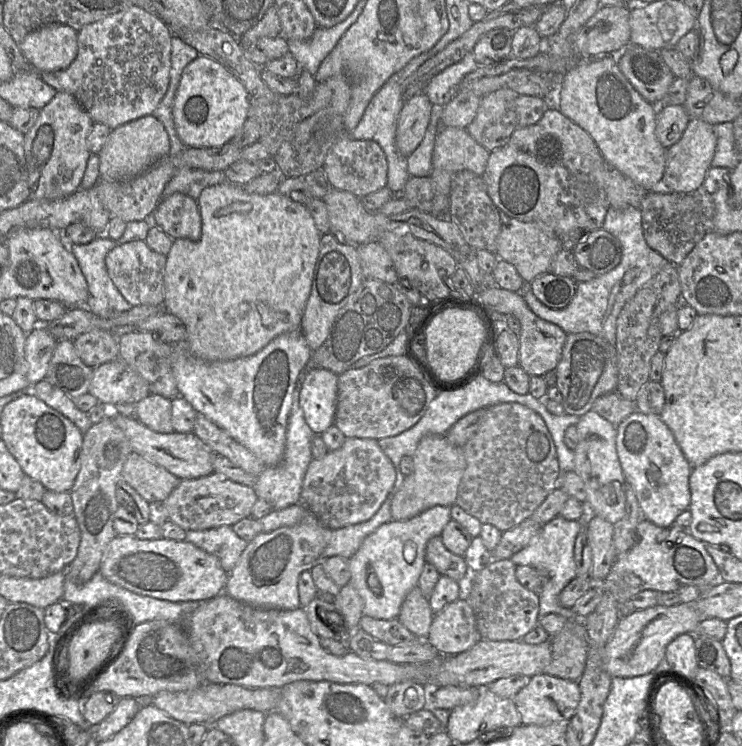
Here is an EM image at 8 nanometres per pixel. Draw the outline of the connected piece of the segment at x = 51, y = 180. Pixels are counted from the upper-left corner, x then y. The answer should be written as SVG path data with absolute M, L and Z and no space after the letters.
M57 92L40 110L36 123L25 134L24 139L30 199L56 200L70 196L80 189L91 155L87 136L93 124L93 120L75 97L66 92Z

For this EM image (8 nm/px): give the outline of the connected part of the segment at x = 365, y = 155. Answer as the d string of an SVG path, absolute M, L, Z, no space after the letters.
M343 133L327 152L323 169L334 189L346 191L358 198L387 187L388 163L384 151L371 140L355 140Z

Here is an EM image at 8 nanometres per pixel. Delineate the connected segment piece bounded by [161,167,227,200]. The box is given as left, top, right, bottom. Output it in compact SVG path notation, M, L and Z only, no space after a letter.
M182 167L176 170L174 176L166 184L161 200L176 192L198 200L204 188L224 182L227 182L227 179L223 171L206 171Z

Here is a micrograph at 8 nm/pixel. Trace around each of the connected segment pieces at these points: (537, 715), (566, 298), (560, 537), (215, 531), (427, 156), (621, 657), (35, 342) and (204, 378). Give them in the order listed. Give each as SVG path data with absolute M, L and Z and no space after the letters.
M540 673L530 678L528 684L514 697L514 703L523 725L548 725L568 722L579 704L581 692L577 681Z
M546 273L527 283L536 298L551 309L565 308L576 292L576 281L572 277Z
M557 516L545 524L538 538L533 538L530 545L514 554L510 560L518 565L532 566L537 569L546 570L549 574L549 582L544 586L539 593L539 614L541 620L549 613L555 613L569 619L579 619L571 609L563 607L559 603L559 595L562 590L571 582L577 575L577 567L574 559L575 540L582 528L579 521L567 520L562 516Z
M231 526L186 531L185 541L216 556L222 568L228 573L235 567L242 552L249 543L241 539Z
M434 105L432 107L430 123L427 127L423 140L416 150L409 156L407 168L411 177L430 176L432 166L432 153L437 134L443 128L441 116L444 106Z
M690 603L659 606L633 611L621 617L605 647L605 669L611 677L636 677L653 671L665 658L667 645L683 633L693 632L700 623L700 614Z
M39 324L26 335L24 351L30 386L45 379L57 343L58 340L47 330L45 324Z
M299 329L277 336L254 355L227 361L204 361L194 356L184 343L172 344L171 368L179 395L269 467L283 458L292 395L311 362L312 352Z

